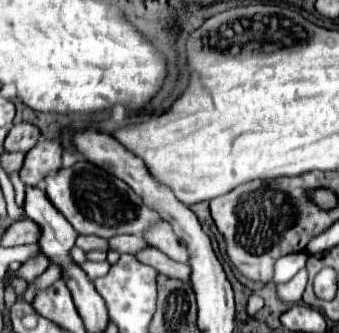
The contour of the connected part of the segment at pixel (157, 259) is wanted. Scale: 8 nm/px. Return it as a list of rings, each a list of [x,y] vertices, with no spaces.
[[[143,248],[135,254],[135,258],[143,264],[149,264],[153,266],[157,272],[163,272],[165,276],[175,276],[179,280],[187,280],[189,282],[189,268],[187,264],[179,264],[179,262],[173,262],[169,256],[165,256],[163,252],[159,252],[157,248]]]

